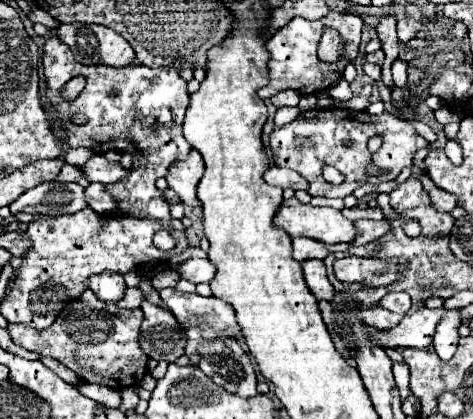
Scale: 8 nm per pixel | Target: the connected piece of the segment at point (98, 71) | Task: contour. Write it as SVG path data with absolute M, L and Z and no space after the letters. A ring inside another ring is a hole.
M56 36L46 40L42 48L42 64L46 76L46 98L58 112L58 120L66 130L70 148L84 146L96 154L106 154L110 150L128 152L132 156L130 176L106 186L106 192L114 198L124 214L162 222L163 227L153 236L153 243L160 250L174 248L176 240L169 232L170 204L156 188L156 178L162 178L174 160L186 160L192 150L182 133L190 97L186 92L186 80L178 76L176 68L152 70L146 66L82 66L74 60L70 48L66 48L66 44L62 44ZM74 76L84 76L86 88L74 102L66 102L60 96L60 90ZM110 90L118 90L118 96L110 96ZM78 112L88 116L88 124L76 126L70 122L70 116Z

